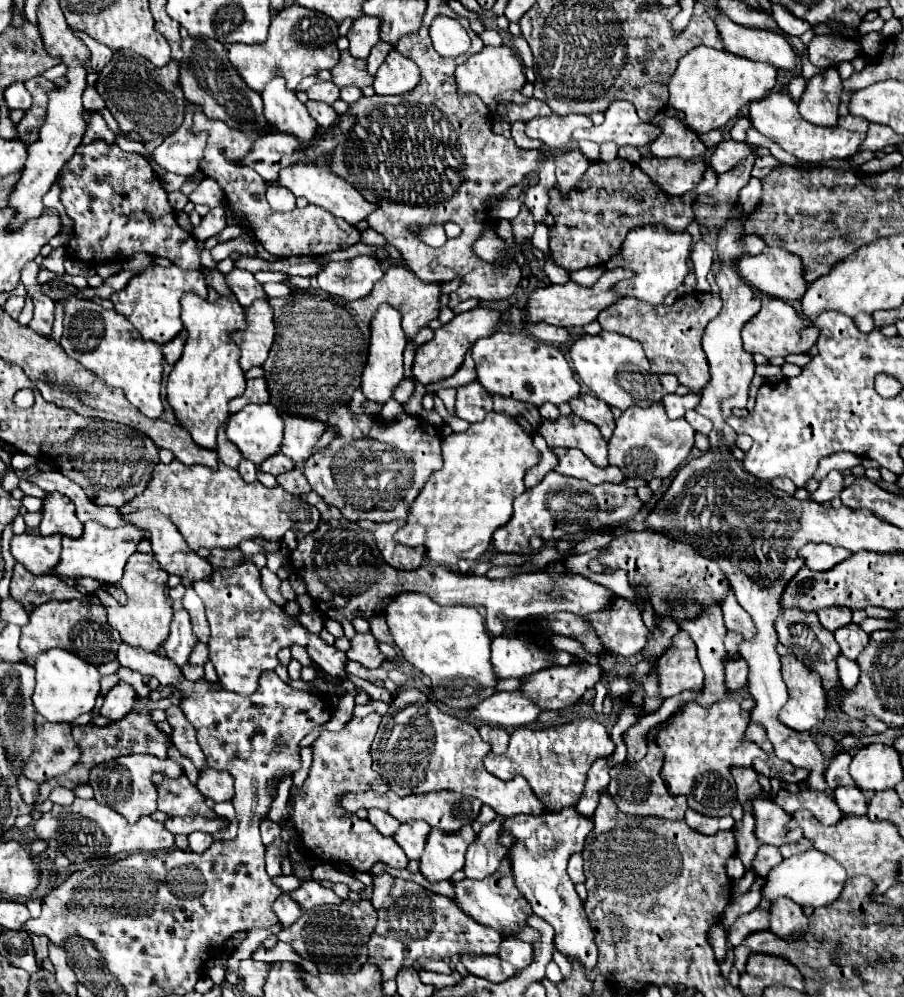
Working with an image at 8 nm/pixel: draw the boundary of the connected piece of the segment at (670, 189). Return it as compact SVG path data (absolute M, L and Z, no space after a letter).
M646 156L638 166L656 182L666 194L680 196L698 186L706 170L706 162L684 162L684 158L656 158Z

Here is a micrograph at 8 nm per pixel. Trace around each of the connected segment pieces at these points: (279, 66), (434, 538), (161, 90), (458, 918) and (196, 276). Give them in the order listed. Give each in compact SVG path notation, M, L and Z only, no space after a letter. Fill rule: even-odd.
M298 4L286 6L278 16L272 18L270 32L262 44L228 44L226 52L230 62L240 70L244 82L262 92L264 84L270 78L270 72L280 72L286 78L290 90L296 90L298 82L306 76L312 76L320 70L332 70L340 60L340 50L336 48L338 24L322 12L302 8Z
M492 412L488 418L484 418L484 422L472 424L466 432L452 432L450 436L442 438L442 458L444 468L434 472L426 482L424 490L410 506L406 524L394 534L394 538L406 546L424 544L428 548L428 558L440 564L450 564L452 558L460 556L474 560L488 550L494 530L510 520L514 498L526 490L524 474L528 468L536 466L540 452L532 442L532 434L524 432L524 428L510 414Z
M118 50L118 52L114 52L110 64L98 74L96 90L106 100L106 108L112 112L112 116L118 122L122 132L136 130L144 140L152 140L152 138L158 138L158 136L166 138L168 134L178 130L180 124L182 124L186 102L184 102L184 94L182 94L178 80L180 80L180 74L178 74L178 64L174 60L164 68L156 68L150 62L146 62L144 58L134 58L128 50L126 52Z
M388 872L372 874L372 886L374 886L374 894L370 902L374 908L382 908L384 914L372 932L372 940L368 942L368 950L370 950L368 960L380 966L382 980L396 978L400 968L412 966L412 962L416 962L418 958L448 960L452 956L462 956L462 954L468 956L498 954L502 942L500 934L496 934L496 930L488 926L472 922L472 918L466 916L452 898L434 894L412 880L394 878ZM396 908L402 908L402 916L398 916Z
M152 266L146 268L142 274L134 276L124 290L112 294L112 302L114 310L122 314L126 320L130 320L144 340L166 344L182 330L180 298L186 292L194 292L206 298L206 280L200 270L180 270L178 266L168 266L168 268Z

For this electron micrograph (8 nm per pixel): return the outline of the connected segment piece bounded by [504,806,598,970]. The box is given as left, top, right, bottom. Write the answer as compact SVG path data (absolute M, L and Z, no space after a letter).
M570 806L568 810L560 810L560 814L548 814L548 812L540 816L520 814L516 818L506 818L504 822L504 828L512 830L518 842L508 852L518 890L530 902L532 912L544 918L554 928L556 950L574 962L582 962L586 970L592 970L596 966L598 948L594 944L594 934L588 916L584 912L582 900L574 890L566 866L568 866L568 858L574 852L582 852L584 840L592 832L592 826L594 826L592 818L584 818L582 814L576 814L574 806Z

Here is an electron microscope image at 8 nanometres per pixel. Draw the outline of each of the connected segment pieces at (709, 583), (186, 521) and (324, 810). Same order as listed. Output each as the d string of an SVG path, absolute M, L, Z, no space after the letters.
M626 532L626 534L614 538L610 542L610 546L608 546L608 552L602 554L600 558L606 562L608 572L624 570L628 574L628 580L634 586L646 586L650 602L654 606L654 612L660 614L660 616L668 614L676 622L696 618L710 600L720 602L730 590L724 572L720 570L720 566L714 560L702 556L694 546L690 546L686 542L674 542L674 540L670 540L670 538L662 536L662 534L656 534L656 532Z
M180 460L158 464L148 488L130 504L124 504L120 512L128 514L140 508L154 508L170 516L192 550L232 550L238 548L242 540L256 538L282 542L286 530L304 530L304 534L308 534L318 530L320 524L320 512L314 506L306 504L300 496L296 498L288 494L280 486L266 488L260 482L248 484L240 478L238 470L232 470L224 464L220 464L218 470L212 470L208 466L184 466Z
M376 712L364 718L352 718L340 732L322 732L312 746L314 764L310 776L302 788L292 790L294 796L294 822L302 848L310 860L328 864L350 864L356 870L368 872L376 862L384 862L394 868L406 868L408 858L394 838L382 836L368 820L358 818L340 808L338 800L350 790L388 790L386 782L372 770L370 744L378 730L380 716Z

